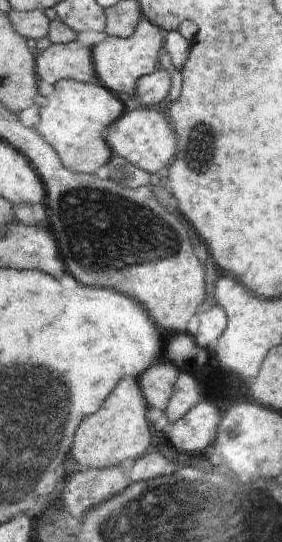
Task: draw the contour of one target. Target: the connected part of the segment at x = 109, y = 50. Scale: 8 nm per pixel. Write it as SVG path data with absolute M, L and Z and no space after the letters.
M144 18L140 19L132 36L128 36L128 38L106 37L105 40L94 46L99 82L105 84L106 88L112 89L112 92L116 92L117 95L123 95L125 98L134 96L139 79L156 71L156 62L158 62L162 44L164 44L164 36L162 36L160 28L156 28L154 24Z

